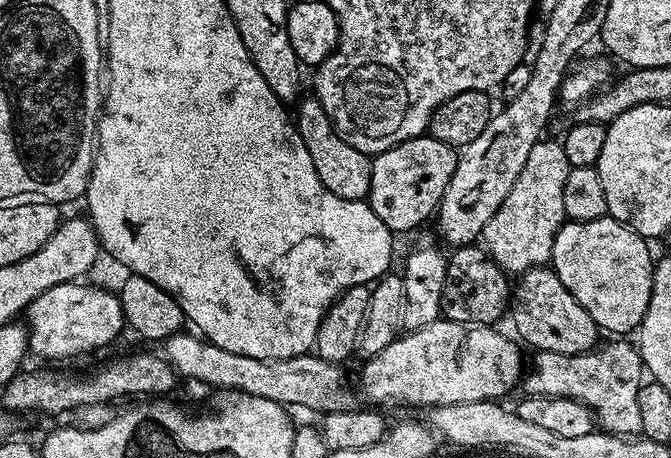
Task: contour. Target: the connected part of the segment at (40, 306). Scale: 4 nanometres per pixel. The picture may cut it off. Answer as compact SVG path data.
M73 282L59 284L34 298L26 309L26 327L28 330L28 346L31 355L41 356L44 360L68 360L71 356L80 356L83 352L96 352L107 344L112 344L120 336L120 331L125 331L126 325L120 297L115 291L107 292L104 288L95 288L88 282Z

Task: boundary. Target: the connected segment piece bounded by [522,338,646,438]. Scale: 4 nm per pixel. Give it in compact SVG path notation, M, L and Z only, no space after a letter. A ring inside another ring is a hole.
M620 338L617 344L604 344L586 353L558 354L537 351L522 380L529 396L561 396L582 402L592 410L599 431L612 436L639 437L642 418L638 411L638 390L646 376L639 351Z

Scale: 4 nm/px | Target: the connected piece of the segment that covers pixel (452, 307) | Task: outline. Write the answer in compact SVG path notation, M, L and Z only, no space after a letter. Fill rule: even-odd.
M479 243L457 247L453 252L456 253L448 256L446 286L442 286L440 311L443 319L463 324L495 325L495 320L510 308L509 277L495 264L487 248Z

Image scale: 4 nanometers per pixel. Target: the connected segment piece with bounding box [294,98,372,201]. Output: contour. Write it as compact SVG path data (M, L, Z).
M304 98L299 101L298 107L300 109L294 112L294 123L302 142L306 142L306 150L310 150L310 159L314 162L314 170L318 170L318 178L322 178L322 186L326 186L326 190L330 190L330 194L338 194L338 198L367 201L370 194L372 157L362 150L354 150L354 146L350 146L350 142L346 142L336 133L336 128L332 125L332 119L326 114L326 110L319 100Z

